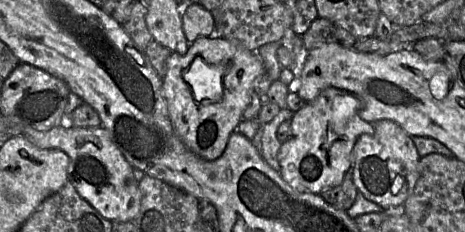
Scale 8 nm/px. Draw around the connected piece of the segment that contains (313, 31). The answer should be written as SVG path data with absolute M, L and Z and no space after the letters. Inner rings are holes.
M317 17L311 23L302 39L308 51L327 43L337 43L346 48L353 48L357 41L347 29L323 17Z

